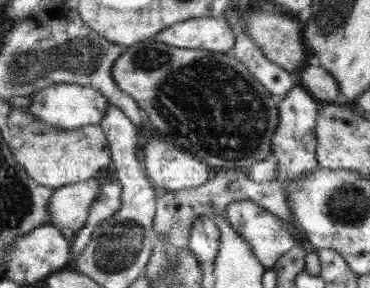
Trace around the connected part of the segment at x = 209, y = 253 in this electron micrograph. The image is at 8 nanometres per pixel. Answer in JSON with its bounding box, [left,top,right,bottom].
[187,215,220,266]

